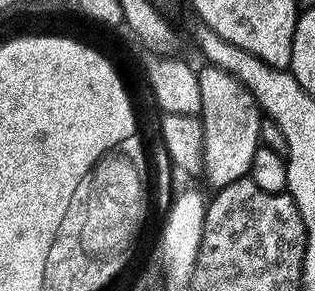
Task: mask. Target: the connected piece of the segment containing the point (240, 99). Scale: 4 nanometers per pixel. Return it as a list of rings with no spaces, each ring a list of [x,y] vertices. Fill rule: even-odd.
[[[215,66],[203,67],[198,70],[203,126],[202,174],[210,188],[217,188],[249,175],[253,157],[260,147],[264,118],[252,92],[240,80]]]

